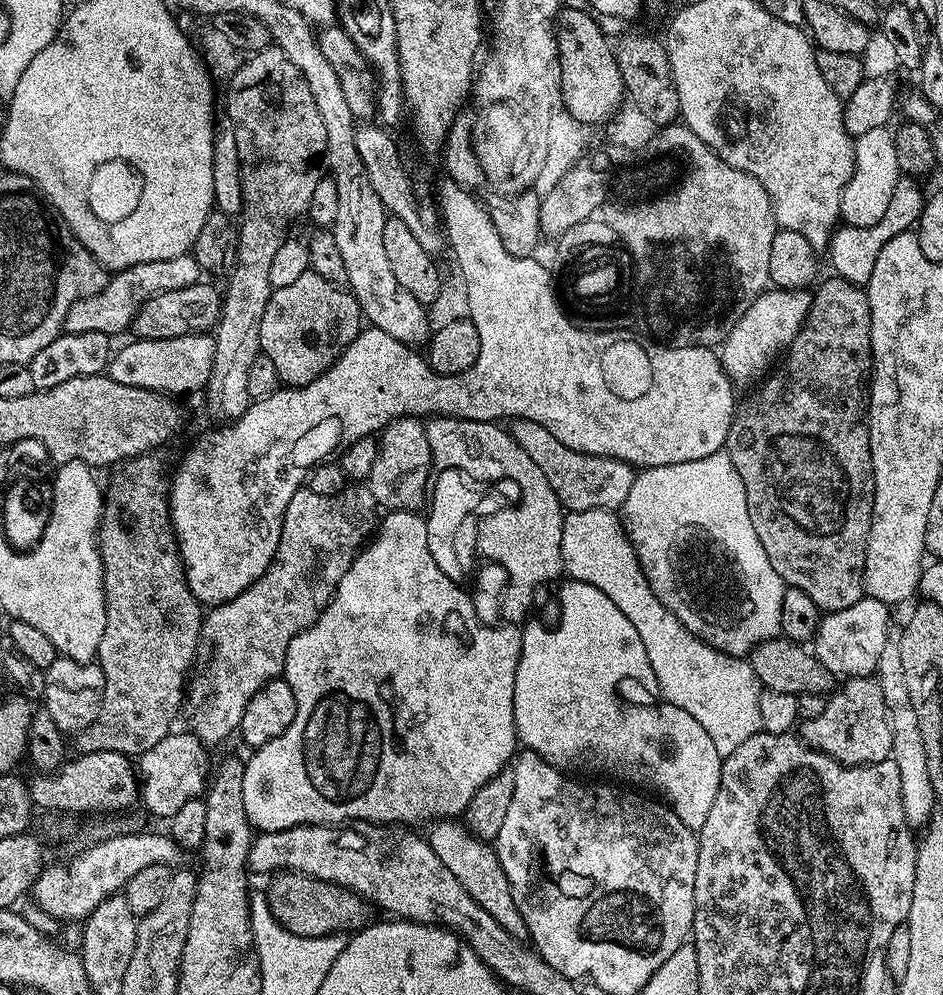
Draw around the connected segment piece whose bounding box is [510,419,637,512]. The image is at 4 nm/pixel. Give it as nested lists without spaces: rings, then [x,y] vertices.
[[[513,419],[511,424],[510,433],[513,438],[538,464],[547,482],[550,482],[554,494],[568,512],[598,510],[599,508],[619,510],[624,507],[626,494],[630,494],[630,486],[634,486],[636,481],[637,469],[631,464],[622,462],[618,458],[606,458],[570,450],[570,446],[562,446],[562,442],[558,442],[558,438],[550,434],[550,430],[538,426],[538,422]]]

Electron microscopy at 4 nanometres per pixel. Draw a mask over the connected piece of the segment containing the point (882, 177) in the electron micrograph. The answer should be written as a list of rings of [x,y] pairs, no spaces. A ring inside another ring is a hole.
[[[887,127],[869,130],[855,137],[854,170],[850,182],[842,190],[840,215],[844,224],[850,226],[874,226],[882,222],[882,214],[890,207],[896,196],[896,184],[900,181],[898,150],[894,146],[894,135]]]

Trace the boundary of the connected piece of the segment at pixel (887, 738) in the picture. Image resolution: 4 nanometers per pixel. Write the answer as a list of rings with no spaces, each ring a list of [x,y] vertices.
[[[875,675],[849,676],[827,697],[828,705],[818,718],[799,725],[798,735],[805,744],[837,760],[839,764],[877,764],[892,754],[892,731],[882,698],[882,686]]]

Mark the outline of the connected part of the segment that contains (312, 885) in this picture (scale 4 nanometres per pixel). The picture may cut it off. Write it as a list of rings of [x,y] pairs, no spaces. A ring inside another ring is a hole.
[[[281,872],[271,877],[272,885],[266,891],[268,905],[272,907],[272,913],[276,921],[286,930],[290,930],[299,936],[330,936],[333,934],[352,934],[365,927],[369,923],[368,911],[370,905],[364,897],[343,888],[337,884],[327,884],[321,880],[315,880],[304,876],[300,872]]]

